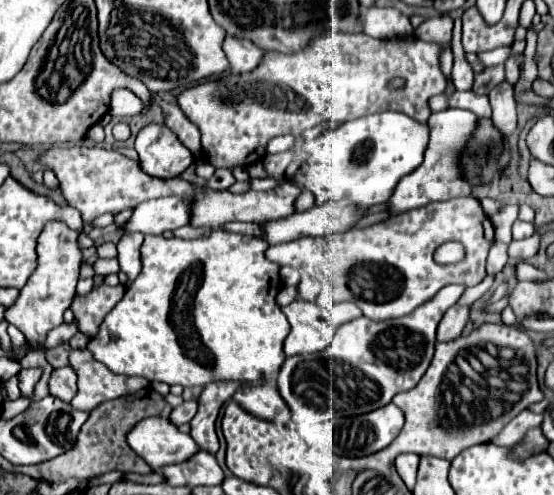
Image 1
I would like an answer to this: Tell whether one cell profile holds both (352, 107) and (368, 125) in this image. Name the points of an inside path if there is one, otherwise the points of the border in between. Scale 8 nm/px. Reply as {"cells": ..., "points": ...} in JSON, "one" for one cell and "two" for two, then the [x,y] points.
{"cells":"two","points":[[323,134],[327,130],[337,130],[345,122],[351,122],[351,120],[357,120],[357,118],[385,110],[396,110],[406,114]]}

